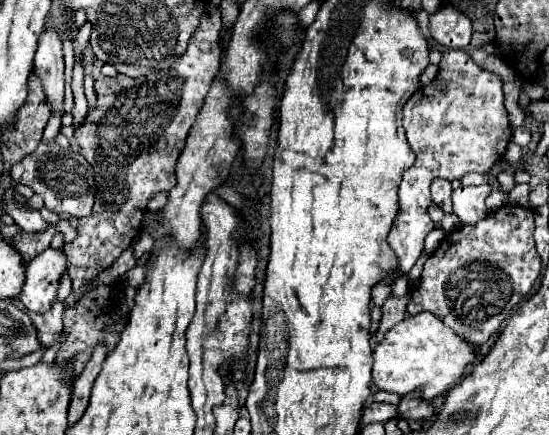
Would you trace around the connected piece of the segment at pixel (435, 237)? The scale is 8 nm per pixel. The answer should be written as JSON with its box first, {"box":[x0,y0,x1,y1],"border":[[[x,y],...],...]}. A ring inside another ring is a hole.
{"box":[425,227,445,255],"border":[[[435,227],[429,235],[427,235],[427,239],[425,239],[425,253],[427,255],[431,255],[431,251],[435,251],[435,247],[439,247],[439,243],[441,243],[441,239],[445,237],[445,231],[441,229],[441,227]]]}

